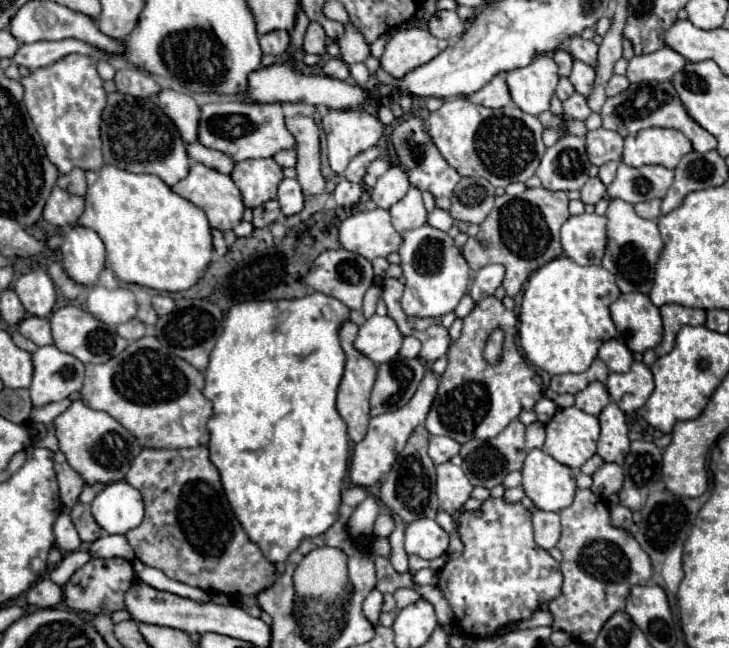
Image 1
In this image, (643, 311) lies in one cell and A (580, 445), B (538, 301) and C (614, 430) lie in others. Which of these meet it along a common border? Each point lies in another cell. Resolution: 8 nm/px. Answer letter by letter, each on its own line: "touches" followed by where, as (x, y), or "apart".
A: apart
B: touches (611, 316)
C: apart

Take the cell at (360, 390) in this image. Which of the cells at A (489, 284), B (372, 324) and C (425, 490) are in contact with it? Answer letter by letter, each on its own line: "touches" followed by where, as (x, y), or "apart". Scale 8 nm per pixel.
A: apart
B: touches (360, 351)
C: apart

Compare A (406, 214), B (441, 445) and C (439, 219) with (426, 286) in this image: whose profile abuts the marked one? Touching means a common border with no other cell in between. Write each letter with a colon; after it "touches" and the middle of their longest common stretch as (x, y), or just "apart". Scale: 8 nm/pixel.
A: touches (413, 228)
B: apart
C: touches (436, 227)

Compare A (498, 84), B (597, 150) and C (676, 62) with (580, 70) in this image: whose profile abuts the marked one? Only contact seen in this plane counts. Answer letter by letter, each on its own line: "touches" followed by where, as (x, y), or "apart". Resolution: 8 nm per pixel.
A: apart
B: apart
C: apart

